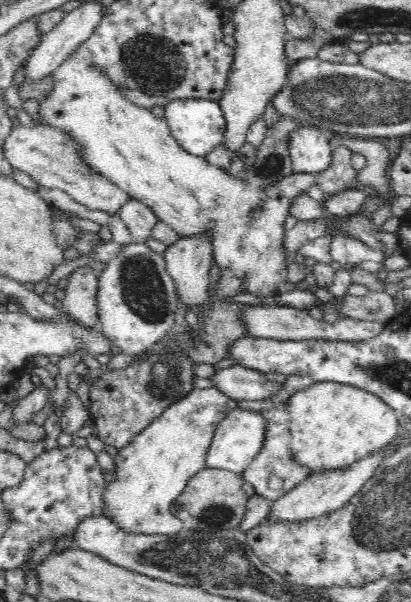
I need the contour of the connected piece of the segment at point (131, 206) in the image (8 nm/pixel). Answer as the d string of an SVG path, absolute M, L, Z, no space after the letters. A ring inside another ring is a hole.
M132 198L122 206L119 216L128 227L134 243L146 243L152 239L156 224L160 222L154 211Z

